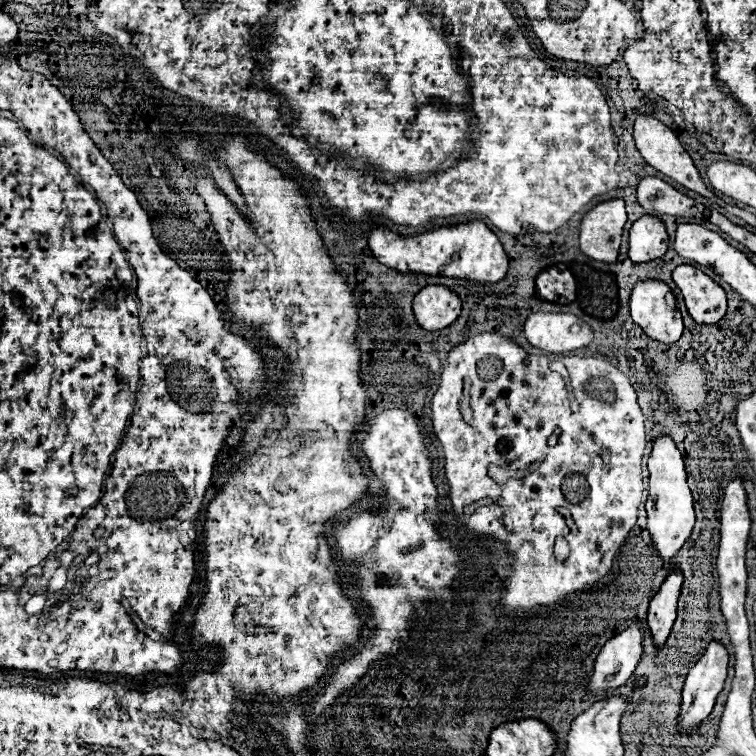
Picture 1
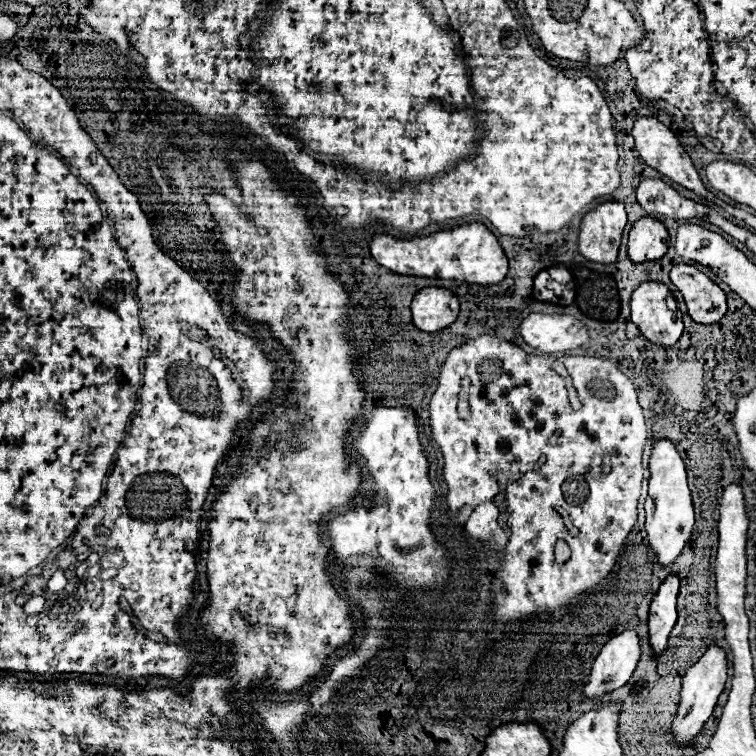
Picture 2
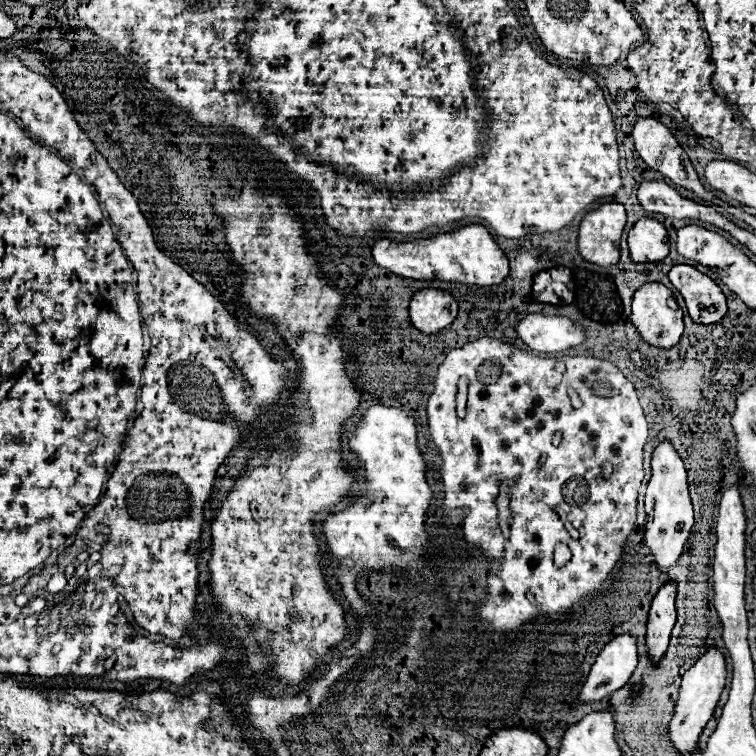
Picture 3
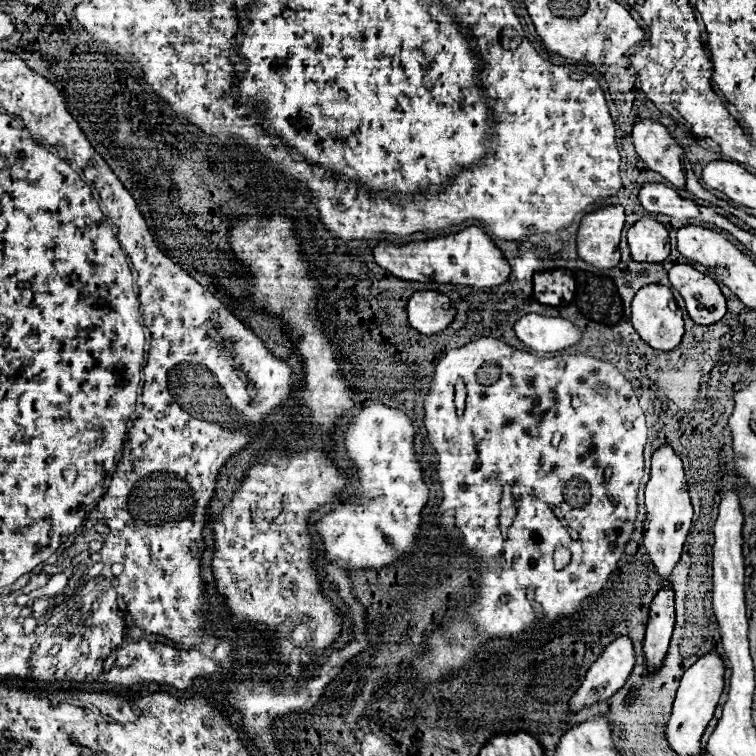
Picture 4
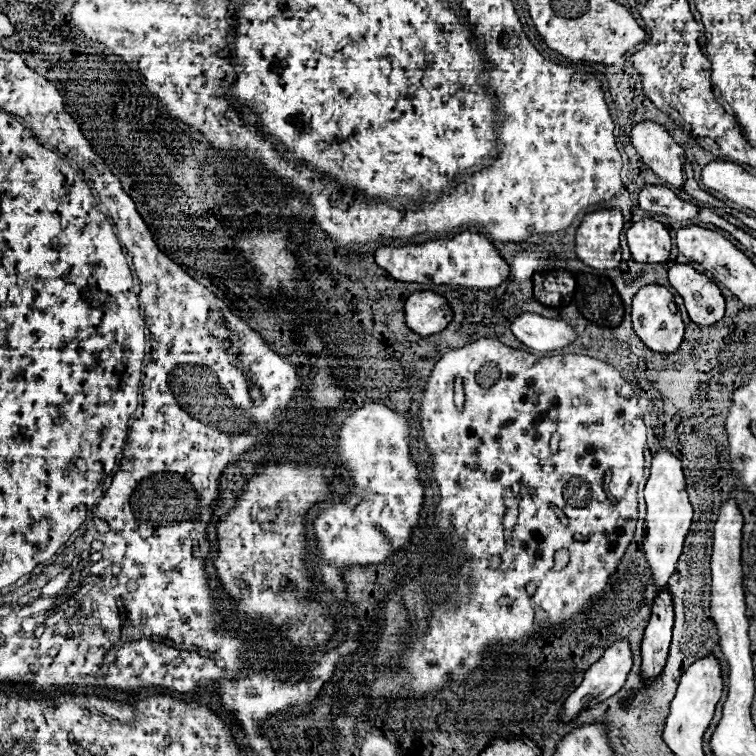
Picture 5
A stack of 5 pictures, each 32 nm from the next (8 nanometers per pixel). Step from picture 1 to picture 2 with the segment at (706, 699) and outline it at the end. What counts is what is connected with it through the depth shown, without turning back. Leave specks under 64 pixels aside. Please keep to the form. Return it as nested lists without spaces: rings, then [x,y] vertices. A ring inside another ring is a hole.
[[[712,644],[706,650],[706,654],[684,674],[684,680],[682,680],[678,712],[676,712],[674,722],[672,722],[672,736],[680,748],[686,748],[688,744],[692,744],[694,738],[704,728],[706,720],[712,716],[714,706],[718,702],[718,696],[724,690],[724,682],[726,682],[726,654],[722,648]]]

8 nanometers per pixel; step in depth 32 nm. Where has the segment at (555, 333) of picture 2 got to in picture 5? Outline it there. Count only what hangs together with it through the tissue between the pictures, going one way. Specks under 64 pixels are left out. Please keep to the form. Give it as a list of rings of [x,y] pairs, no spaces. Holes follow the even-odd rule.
[[[528,312],[516,316],[510,324],[510,330],[522,344],[538,352],[550,352],[550,350],[564,348],[576,338],[568,322],[552,320],[552,318],[544,318],[544,316],[528,314]]]

